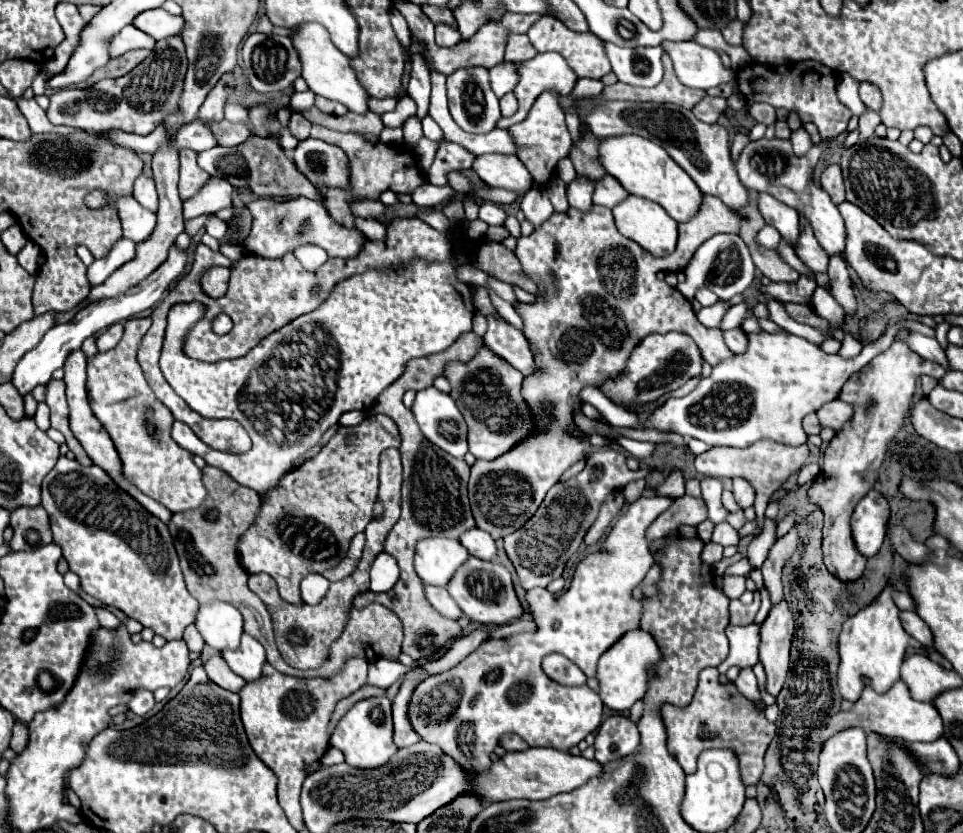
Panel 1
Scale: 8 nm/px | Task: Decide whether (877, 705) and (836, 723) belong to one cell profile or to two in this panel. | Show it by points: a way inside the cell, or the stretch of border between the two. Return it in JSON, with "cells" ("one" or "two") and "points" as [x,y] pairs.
{"cells":"one","points":[[857,717]]}

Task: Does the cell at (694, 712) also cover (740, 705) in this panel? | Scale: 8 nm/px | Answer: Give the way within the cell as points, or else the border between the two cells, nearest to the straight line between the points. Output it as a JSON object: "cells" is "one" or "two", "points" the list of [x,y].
{"cells":"one","points":[[716,706]]}

